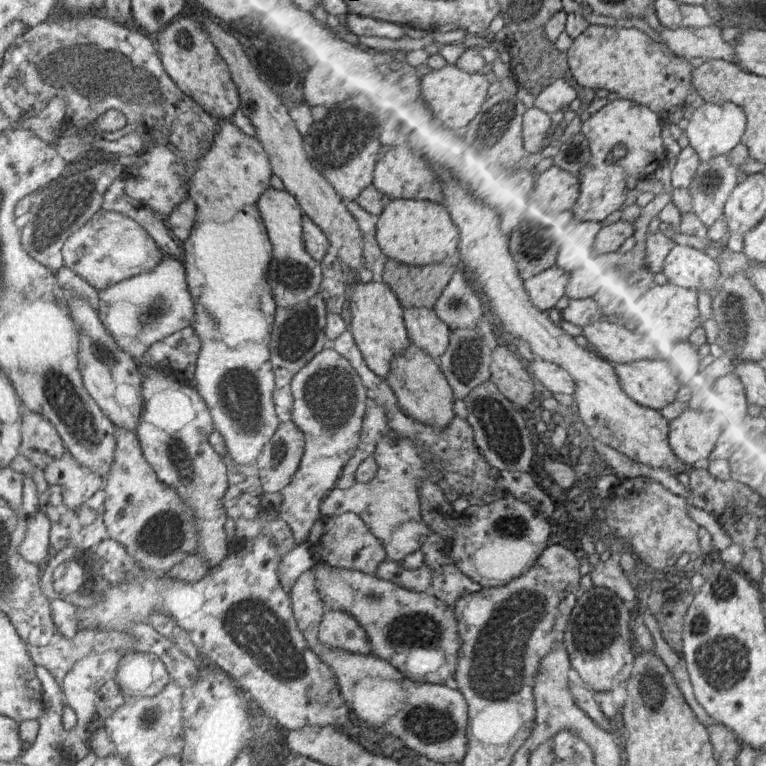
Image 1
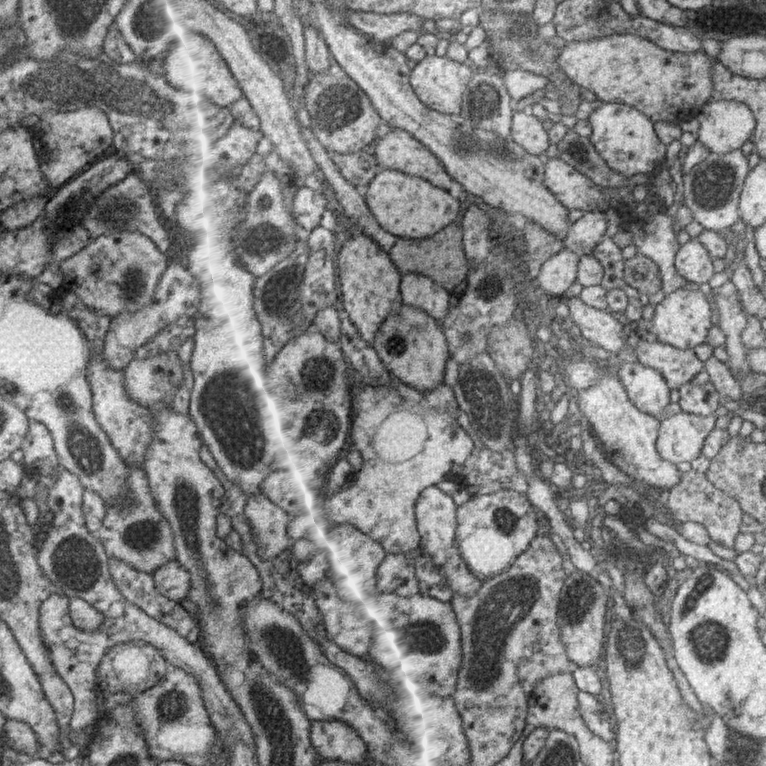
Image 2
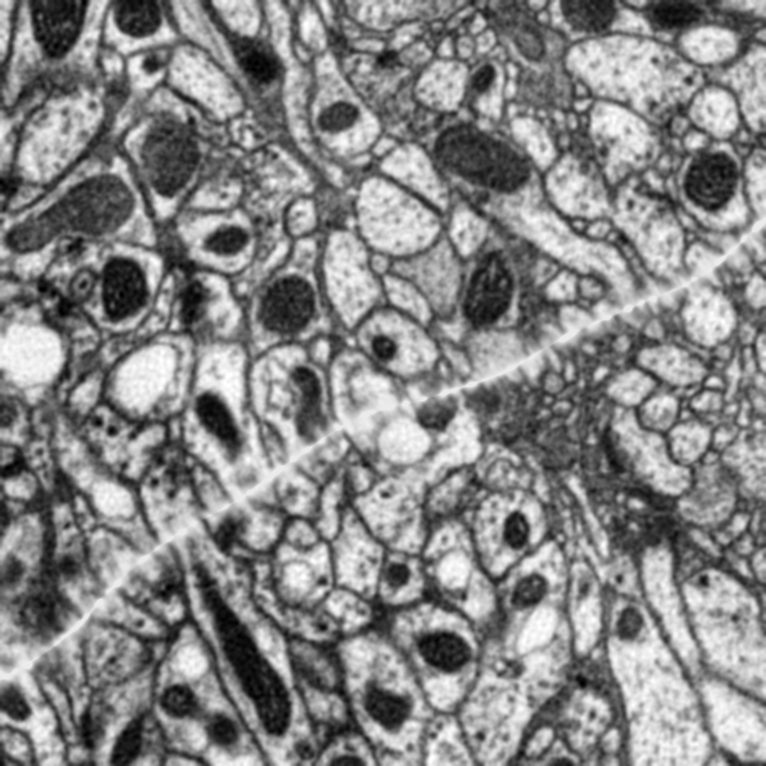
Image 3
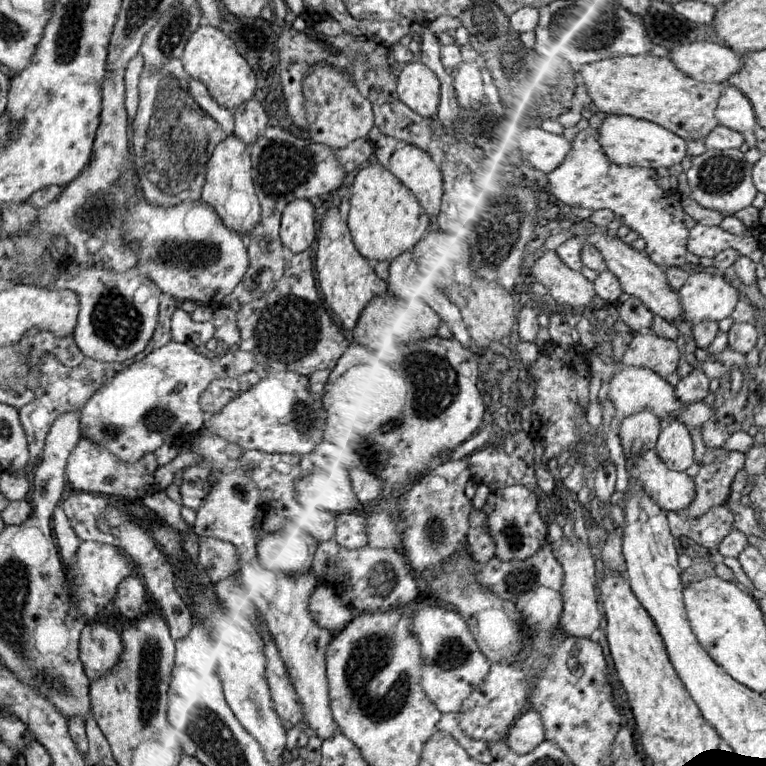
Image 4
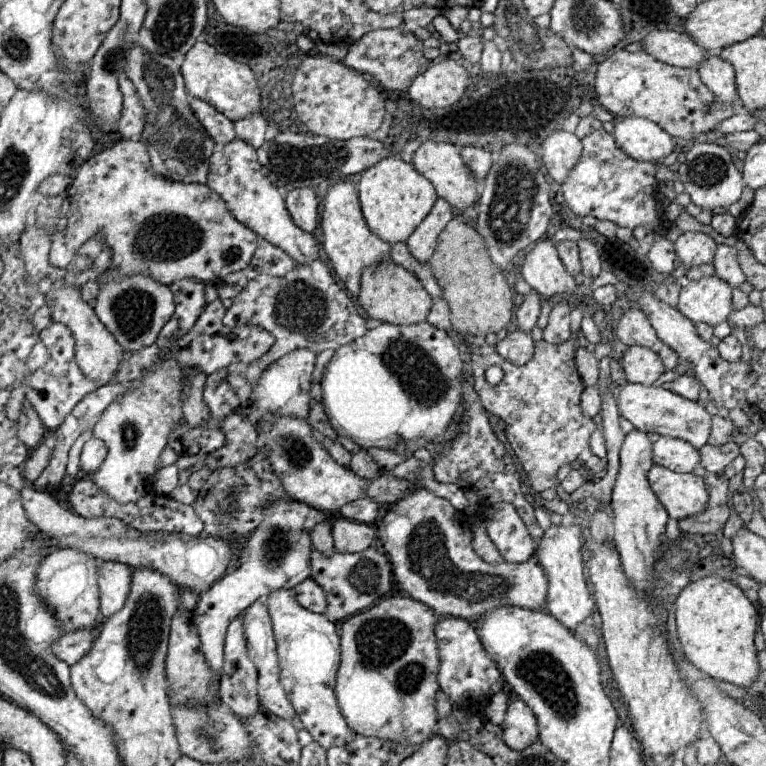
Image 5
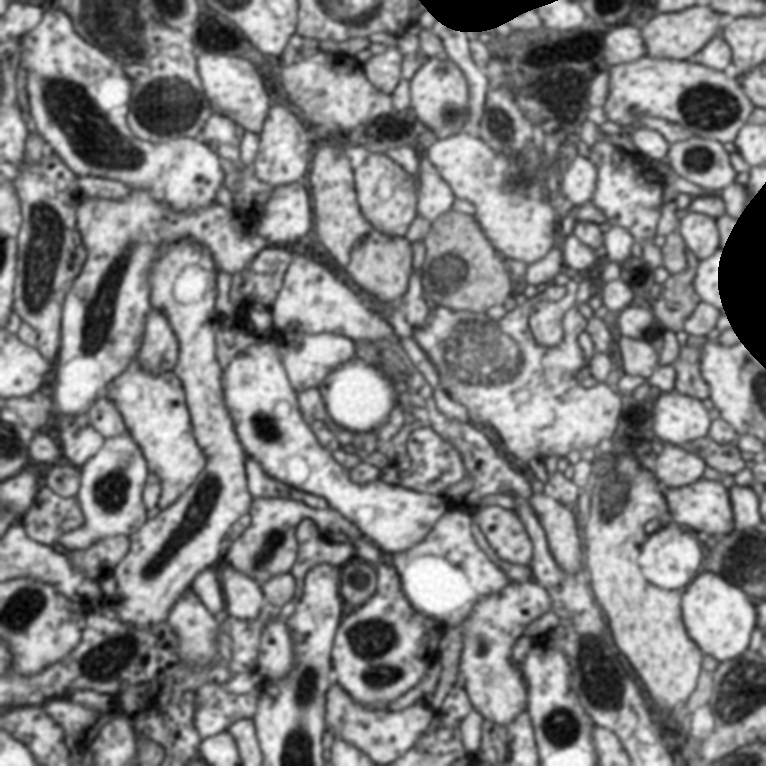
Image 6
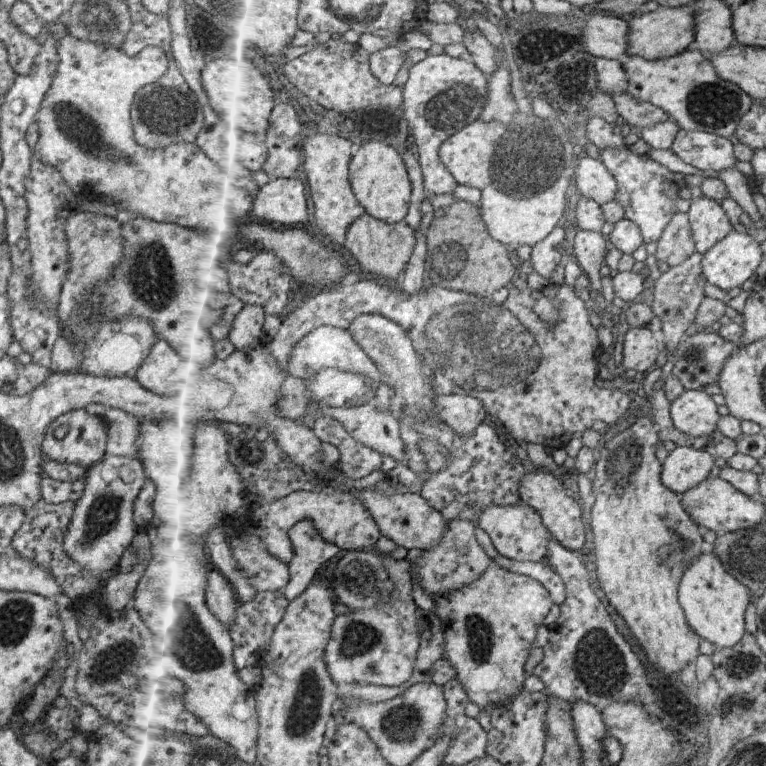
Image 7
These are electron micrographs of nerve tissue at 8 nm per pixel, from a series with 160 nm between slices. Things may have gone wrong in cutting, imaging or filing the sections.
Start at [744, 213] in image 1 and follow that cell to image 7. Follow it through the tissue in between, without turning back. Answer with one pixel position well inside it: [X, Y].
[760, 127]

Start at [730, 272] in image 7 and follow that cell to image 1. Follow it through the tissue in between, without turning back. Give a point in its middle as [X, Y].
[666, 313]

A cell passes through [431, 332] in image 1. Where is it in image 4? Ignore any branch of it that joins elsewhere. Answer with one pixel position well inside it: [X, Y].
[405, 283]

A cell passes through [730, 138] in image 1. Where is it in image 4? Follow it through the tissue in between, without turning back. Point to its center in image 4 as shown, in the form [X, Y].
[735, 112]

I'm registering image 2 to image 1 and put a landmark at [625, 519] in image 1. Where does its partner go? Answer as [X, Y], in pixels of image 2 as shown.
[608, 514]

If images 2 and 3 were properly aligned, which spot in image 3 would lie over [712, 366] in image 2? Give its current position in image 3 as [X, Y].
[729, 370]

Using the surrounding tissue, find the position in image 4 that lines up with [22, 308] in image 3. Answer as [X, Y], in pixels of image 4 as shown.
[12, 322]

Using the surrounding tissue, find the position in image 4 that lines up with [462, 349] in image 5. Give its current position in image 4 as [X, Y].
[463, 345]

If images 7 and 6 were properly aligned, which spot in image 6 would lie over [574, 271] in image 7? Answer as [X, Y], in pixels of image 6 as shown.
[573, 278]

